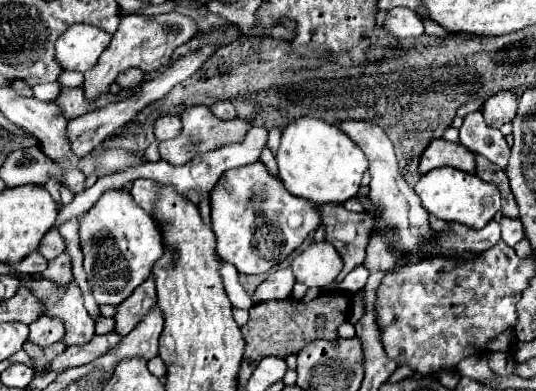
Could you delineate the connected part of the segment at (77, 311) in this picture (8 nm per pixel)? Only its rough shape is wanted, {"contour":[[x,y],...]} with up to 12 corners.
{"contour":[[41,278],[27,286],[43,316],[63,322],[65,346],[93,338],[95,322],[75,280]]}

